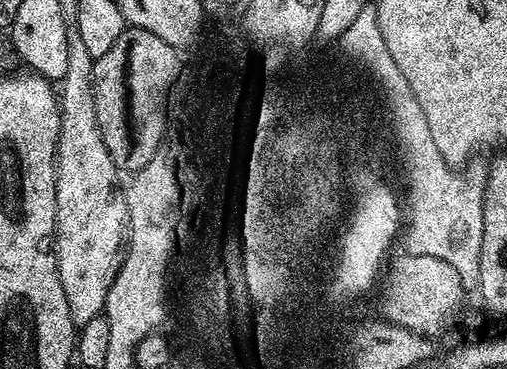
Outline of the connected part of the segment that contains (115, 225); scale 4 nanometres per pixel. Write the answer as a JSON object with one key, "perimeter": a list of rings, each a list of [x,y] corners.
{"perimeter":[[[78,36],[68,37],[69,62],[65,64],[65,76],[58,83],[59,100],[59,141],[55,143],[55,263],[65,288],[65,300],[69,300],[69,312],[76,327],[82,328],[89,320],[103,314],[103,301],[123,263],[127,245],[127,208],[115,199],[115,174],[117,167],[109,156],[97,128],[97,116],[93,112],[93,92],[91,91],[91,63],[93,59],[81,44]]]}

